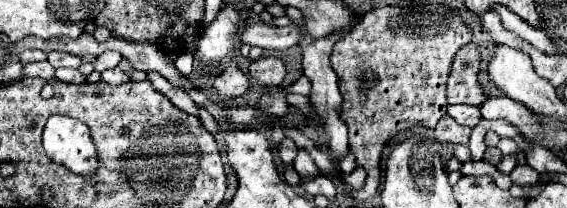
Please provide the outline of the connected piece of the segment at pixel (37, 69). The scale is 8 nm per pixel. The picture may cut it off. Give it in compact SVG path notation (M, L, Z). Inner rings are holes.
M45 60L45 62L35 62L35 64L27 64L23 68L25 76L39 76L45 80L51 80L55 76L55 68Z

